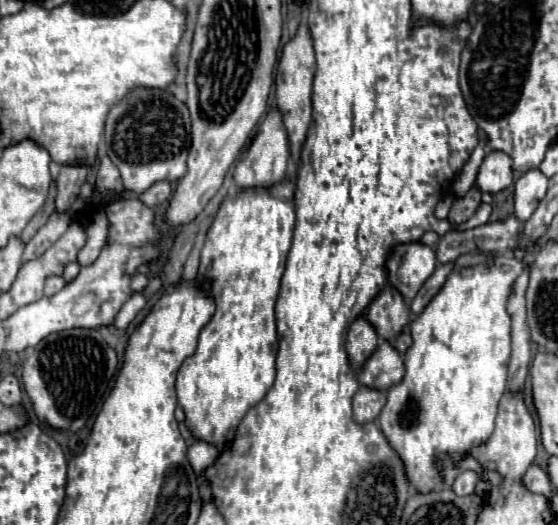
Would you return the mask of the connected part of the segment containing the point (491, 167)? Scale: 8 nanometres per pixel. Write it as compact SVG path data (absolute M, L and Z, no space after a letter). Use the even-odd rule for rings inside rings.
M489 151L483 159L483 165L477 173L475 185L483 193L499 193L507 189L513 183L513 169L511 169L511 157L501 151Z

